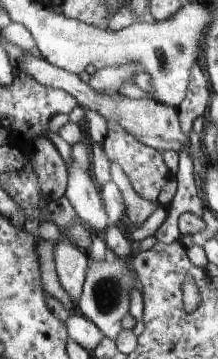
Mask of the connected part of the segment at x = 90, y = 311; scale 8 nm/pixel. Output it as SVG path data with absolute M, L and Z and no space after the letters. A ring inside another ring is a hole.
M130 258L90 260L82 296L77 304L80 311L93 321L107 338L117 341L119 334L123 331L123 319L127 313L130 313L132 306L132 288L139 286L137 275L130 264Z

